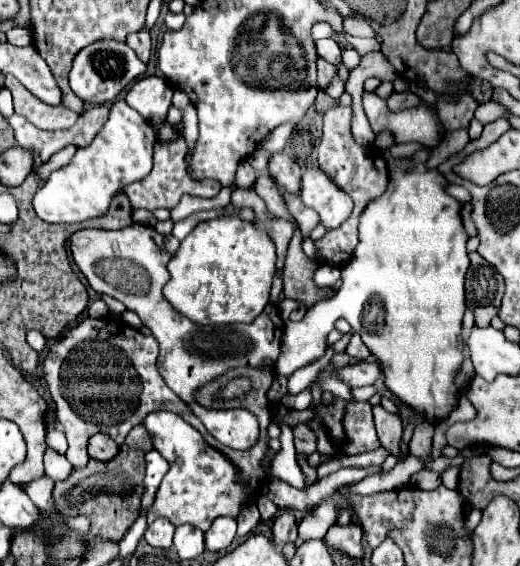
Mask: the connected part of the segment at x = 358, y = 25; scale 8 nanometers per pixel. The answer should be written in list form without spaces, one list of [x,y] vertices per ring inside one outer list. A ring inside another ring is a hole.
[[[350,16],[343,18],[344,30],[352,36],[375,38],[374,30],[368,25],[368,22],[361,16]]]

